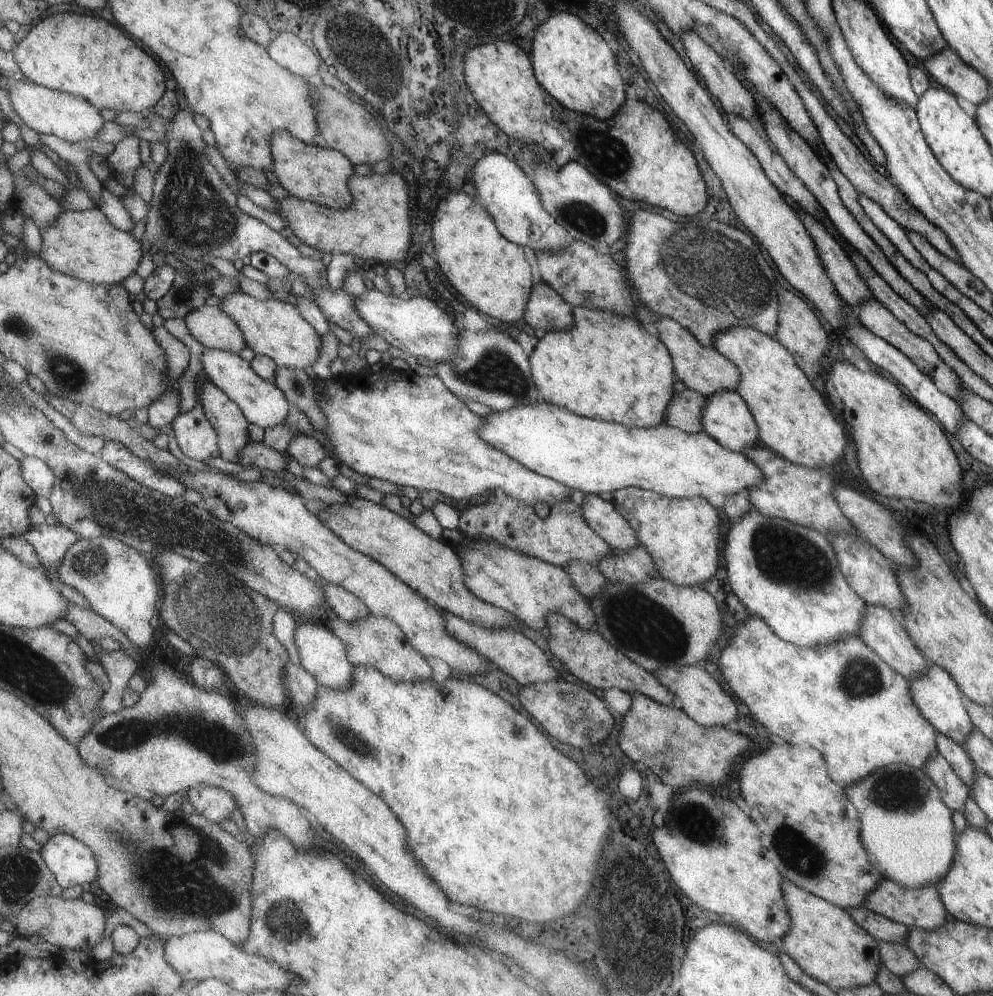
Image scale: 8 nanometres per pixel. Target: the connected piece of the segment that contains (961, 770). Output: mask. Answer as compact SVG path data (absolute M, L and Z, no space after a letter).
M939 732L936 734L935 742L938 754L945 758L956 772L956 775L970 788L975 766L971 762L965 748Z

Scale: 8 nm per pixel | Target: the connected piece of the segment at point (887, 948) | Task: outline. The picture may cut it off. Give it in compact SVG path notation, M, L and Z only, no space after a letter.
M876 940L878 953L881 957L881 964L889 972L901 977L917 967L921 966L915 955L907 948L906 945L900 945L885 941Z

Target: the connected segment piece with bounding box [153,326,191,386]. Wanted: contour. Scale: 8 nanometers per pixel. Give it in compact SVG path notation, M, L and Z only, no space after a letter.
M164 326L153 329L153 332L154 337L169 357L169 368L165 372L165 378L171 386L185 374L191 362L191 351L182 340L175 338Z

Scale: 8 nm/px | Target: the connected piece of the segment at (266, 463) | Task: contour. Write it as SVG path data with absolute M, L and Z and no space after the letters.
M263 441L249 442L240 452L240 460L236 463L236 470L249 470L256 468L263 470L280 471L286 469L289 462L289 452L279 452L267 446Z

